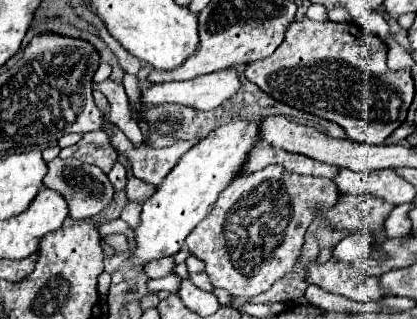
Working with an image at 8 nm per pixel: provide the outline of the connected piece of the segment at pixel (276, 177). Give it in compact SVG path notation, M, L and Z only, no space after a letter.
M265 167L261 171L249 173L245 177L235 179L217 201L213 213L201 221L185 239L185 247L189 253L205 261L205 273L209 275L213 287L223 287L229 295L239 297L253 297L267 291L277 279L285 277L293 271L299 261L299 253L303 247L303 235L309 223L315 219L313 207L315 205L333 205L337 199L337 185L327 177L311 177L291 173L283 167Z

